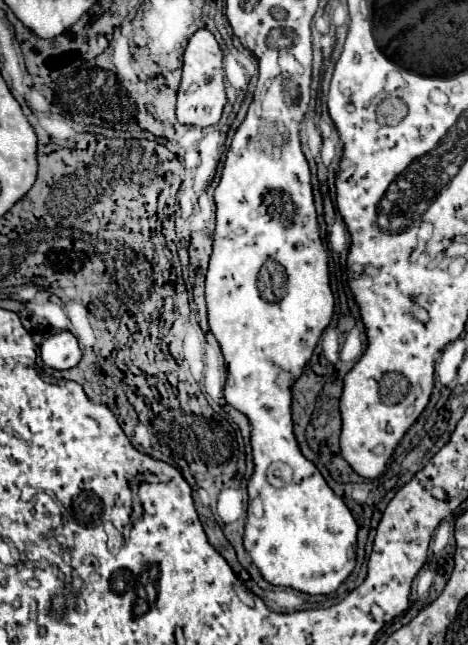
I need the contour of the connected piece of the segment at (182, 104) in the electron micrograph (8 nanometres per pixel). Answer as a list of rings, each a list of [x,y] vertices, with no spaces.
[[[197,30],[189,46],[185,50],[185,64],[183,64],[183,78],[177,94],[177,120],[189,126],[211,126],[217,124],[227,102],[225,98],[225,84],[223,84],[223,54],[219,42],[209,30]]]

